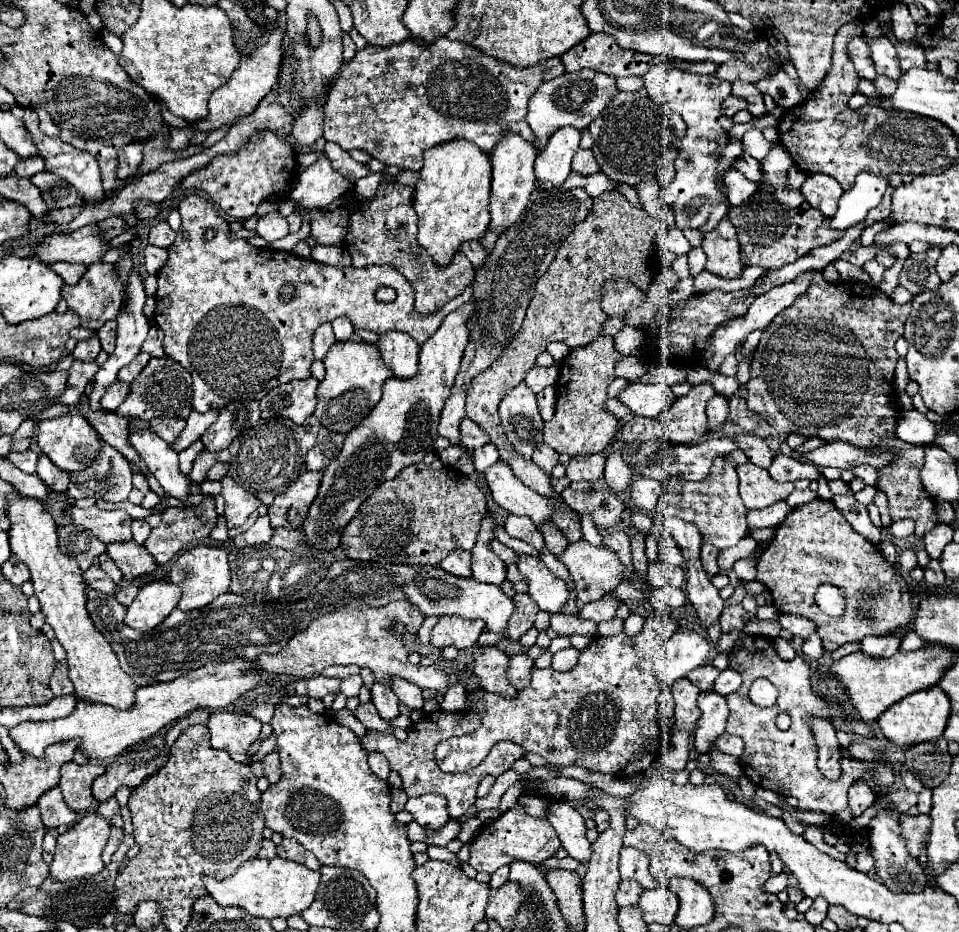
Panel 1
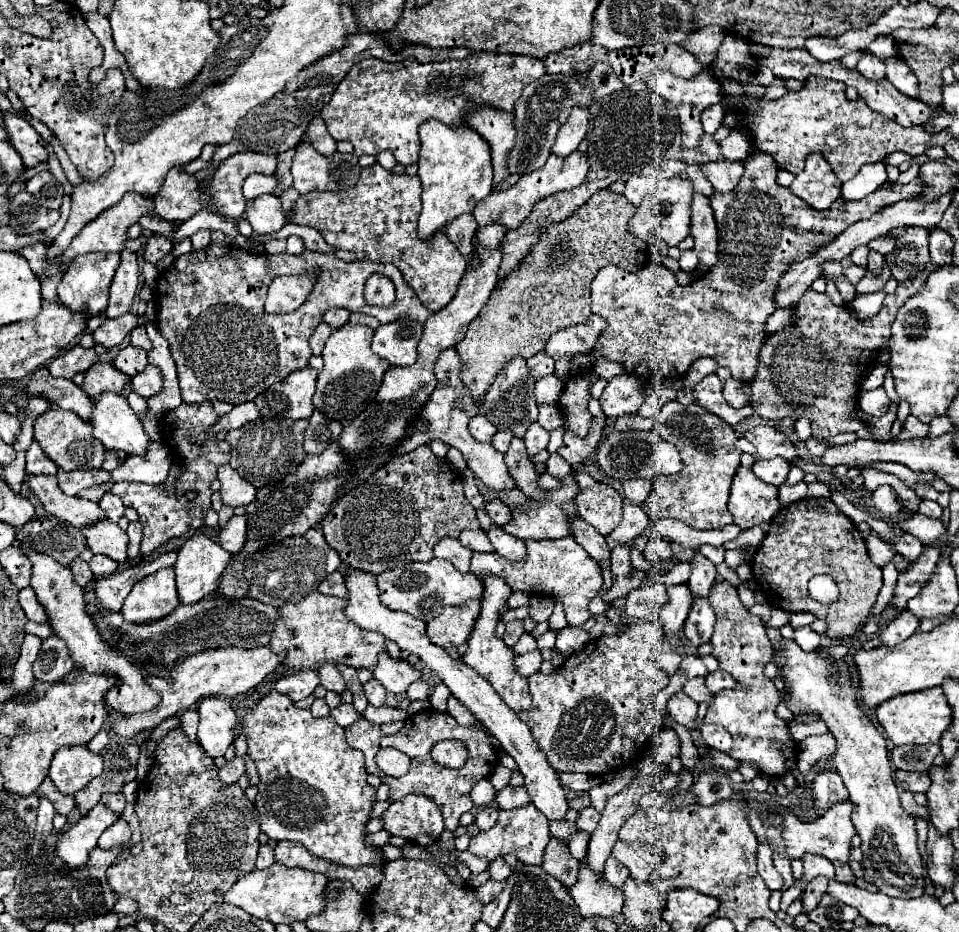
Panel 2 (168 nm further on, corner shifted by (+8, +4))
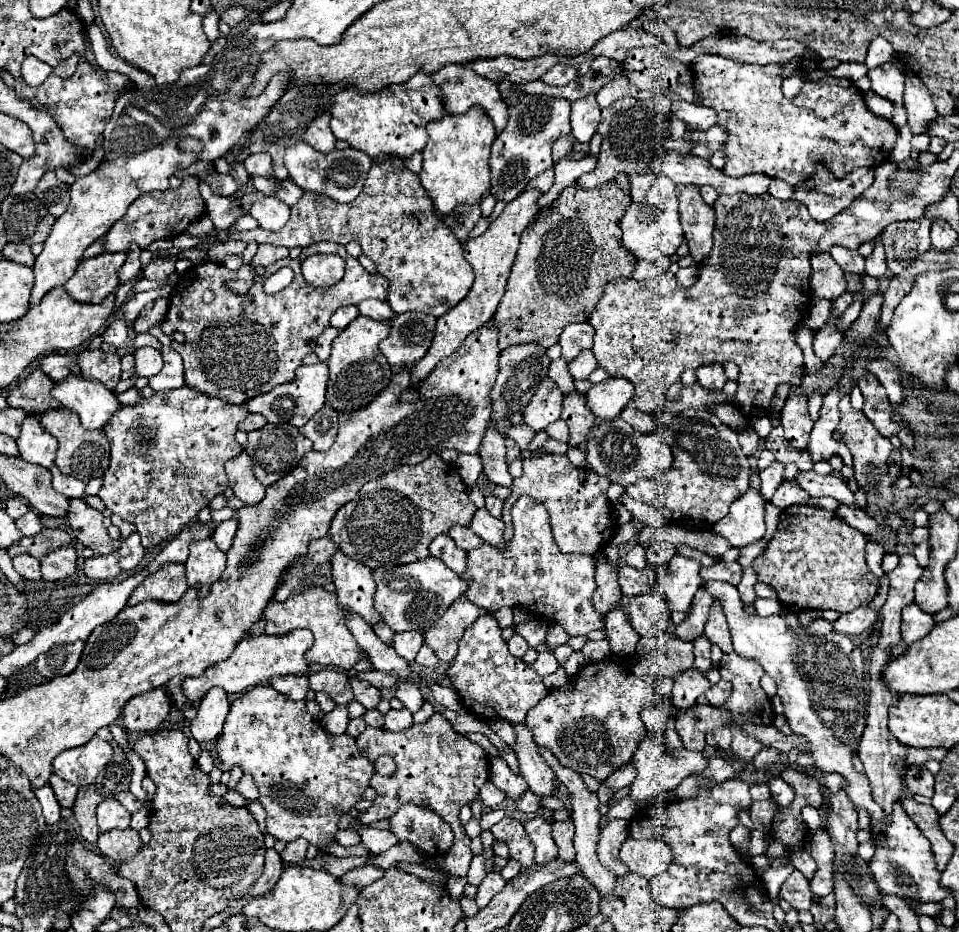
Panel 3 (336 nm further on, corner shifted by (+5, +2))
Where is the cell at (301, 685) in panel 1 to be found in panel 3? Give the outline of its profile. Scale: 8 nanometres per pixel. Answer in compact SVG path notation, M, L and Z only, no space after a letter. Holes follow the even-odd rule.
M303 674L275 676L275 678L269 680L269 684L271 684L277 692L289 696L289 698L295 700L295 702L297 702L297 700L305 700L305 696L307 696L307 692L309 692L307 676L303 676Z

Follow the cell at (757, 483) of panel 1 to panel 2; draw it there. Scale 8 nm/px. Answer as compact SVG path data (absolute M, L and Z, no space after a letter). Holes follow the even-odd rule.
M739 466L732 481L728 510L742 530L770 522L780 510L778 488L758 480L752 469Z

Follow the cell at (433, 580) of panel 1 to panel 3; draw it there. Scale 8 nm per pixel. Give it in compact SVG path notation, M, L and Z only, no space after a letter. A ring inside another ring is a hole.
M427 556L425 560L395 566L395 568L377 568L373 570L373 578L377 584L377 592L373 596L375 610L383 616L385 624L393 632L409 632L409 630L419 630L427 632L443 614L445 610L465 594L469 588L467 582L459 578L447 564L439 558Z

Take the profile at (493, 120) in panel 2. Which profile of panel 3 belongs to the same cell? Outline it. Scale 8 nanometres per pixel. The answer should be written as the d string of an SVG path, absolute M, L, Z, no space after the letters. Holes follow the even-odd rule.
M447 64L447 66L443 66L435 74L431 74L431 80L441 88L441 96L443 96L443 104L445 104L445 112L447 114L463 114L473 104L481 104L485 108L485 112L489 114L489 118L493 120L495 130L501 132L505 128L509 112L507 112L507 104L501 100L501 94L497 90L497 82L483 80L483 76L475 74L467 66L459 66L459 64Z

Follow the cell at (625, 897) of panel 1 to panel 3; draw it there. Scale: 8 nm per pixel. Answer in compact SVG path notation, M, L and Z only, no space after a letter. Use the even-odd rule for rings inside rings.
M609 820L601 826L601 840L597 844L597 856L605 868L615 876L625 876L629 868L619 860L619 848L627 838L627 820Z

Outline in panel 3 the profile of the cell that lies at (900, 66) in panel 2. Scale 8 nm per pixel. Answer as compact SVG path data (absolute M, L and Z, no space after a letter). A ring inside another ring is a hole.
M907 74L905 108L907 108L907 116L909 116L907 126L911 128L913 136L925 134L923 128L927 128L927 124L931 124L931 120L935 120L935 116L939 116L927 86L915 74Z

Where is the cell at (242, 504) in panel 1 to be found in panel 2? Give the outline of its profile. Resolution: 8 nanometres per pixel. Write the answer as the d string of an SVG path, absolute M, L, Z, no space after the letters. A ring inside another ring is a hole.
M228 464L218 468L218 480L222 484L220 486L222 504L226 504L230 508L238 508L238 506L248 506L250 502L254 502L256 488L250 482L242 480L238 476L238 472L234 468L230 468Z

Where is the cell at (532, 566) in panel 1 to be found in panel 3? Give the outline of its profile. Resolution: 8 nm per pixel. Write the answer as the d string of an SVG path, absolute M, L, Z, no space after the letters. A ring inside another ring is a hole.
M479 508L469 524L477 534L479 538L483 538L487 544L491 546L507 546L507 542L503 540L503 520L501 518L495 518L487 512L487 508Z

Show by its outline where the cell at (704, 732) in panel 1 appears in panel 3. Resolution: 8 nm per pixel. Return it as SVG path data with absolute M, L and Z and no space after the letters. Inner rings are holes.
M685 670L673 676L673 690L671 690L671 702L677 708L689 708L695 704L697 696L705 694L709 688L709 680L701 676L697 670Z

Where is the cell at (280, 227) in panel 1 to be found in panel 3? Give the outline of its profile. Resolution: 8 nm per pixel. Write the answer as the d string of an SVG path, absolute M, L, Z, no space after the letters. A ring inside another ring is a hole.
M263 196L261 200L257 200L251 206L249 214L259 222L259 226L263 230L277 232L287 224L291 212L289 212L289 206L285 202L273 198L273 196Z

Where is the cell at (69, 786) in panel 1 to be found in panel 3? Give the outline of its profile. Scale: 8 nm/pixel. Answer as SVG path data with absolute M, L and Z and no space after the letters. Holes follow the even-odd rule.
M93 736L87 744L71 748L55 756L53 772L75 786L87 786L113 758L113 748L99 736Z

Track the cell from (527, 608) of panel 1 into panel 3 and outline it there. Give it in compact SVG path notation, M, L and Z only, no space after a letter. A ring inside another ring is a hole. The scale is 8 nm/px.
M517 634L511 636L511 640L509 640L507 644L509 644L509 652L511 652L515 658L523 658L523 656L527 654L527 650L529 650L525 638L521 638L521 636L517 636Z

